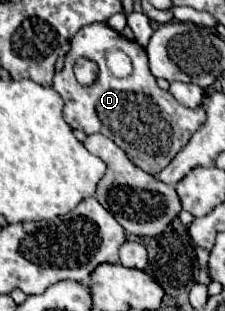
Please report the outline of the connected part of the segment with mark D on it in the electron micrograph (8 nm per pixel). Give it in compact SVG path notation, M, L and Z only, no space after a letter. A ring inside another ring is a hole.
M105 22L89 24L71 38L71 48L65 54L65 68L63 72L55 74L53 88L65 100L63 116L73 130L83 130L85 134L103 134L111 138L131 158L135 166L153 176L159 174L175 158L175 154L189 142L193 132L199 130L205 122L203 106L191 110L179 104L167 90L161 90L149 70L145 48L135 40L123 38ZM109 46L119 46L129 54L133 62L131 76L115 78L109 72L105 62L105 48ZM77 58L89 58L97 62L99 74L91 86L81 86L77 82L73 74L73 64Z

